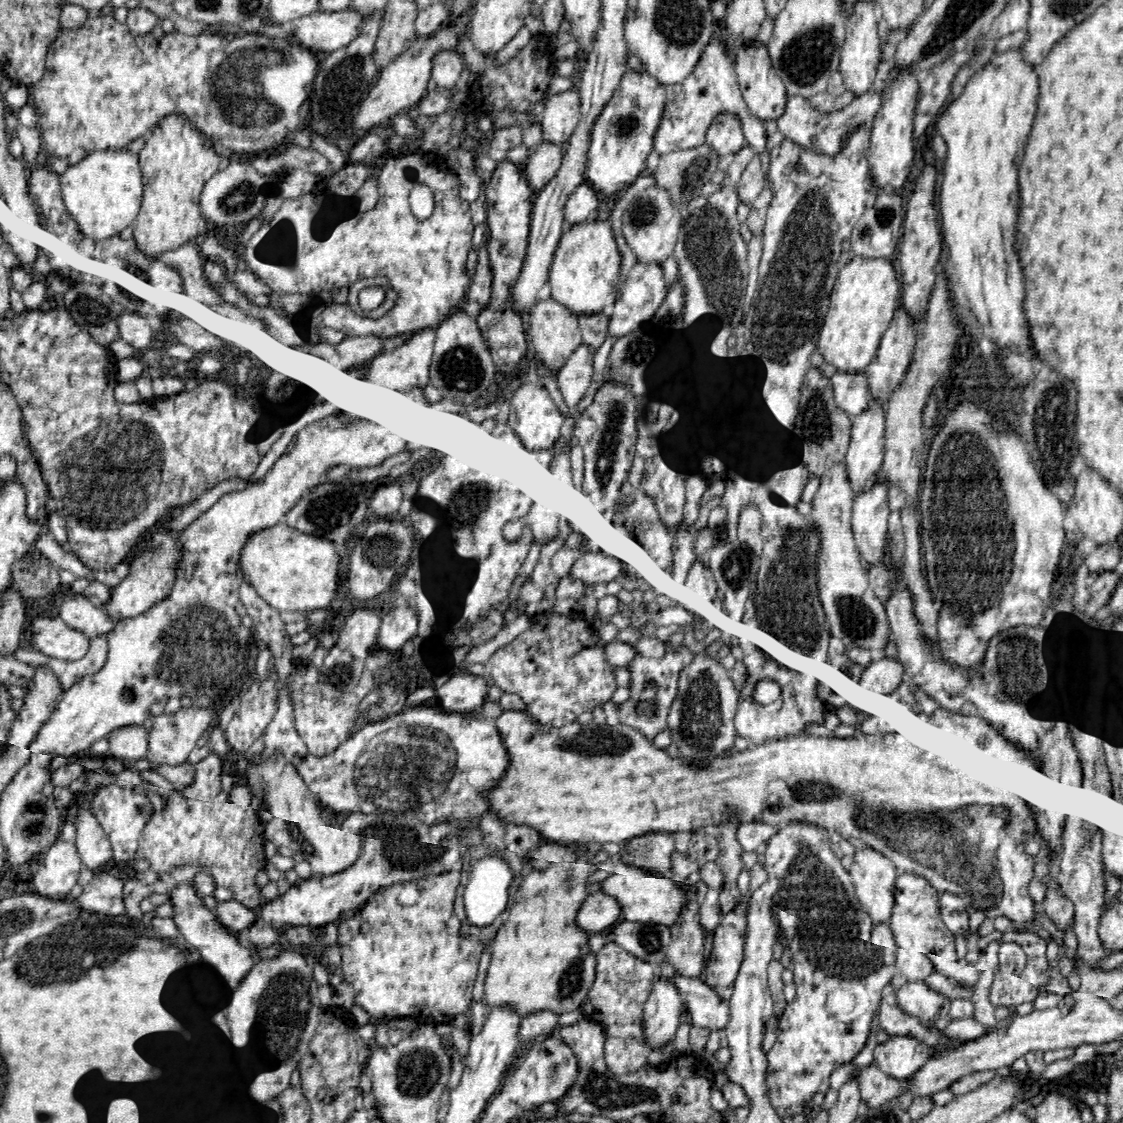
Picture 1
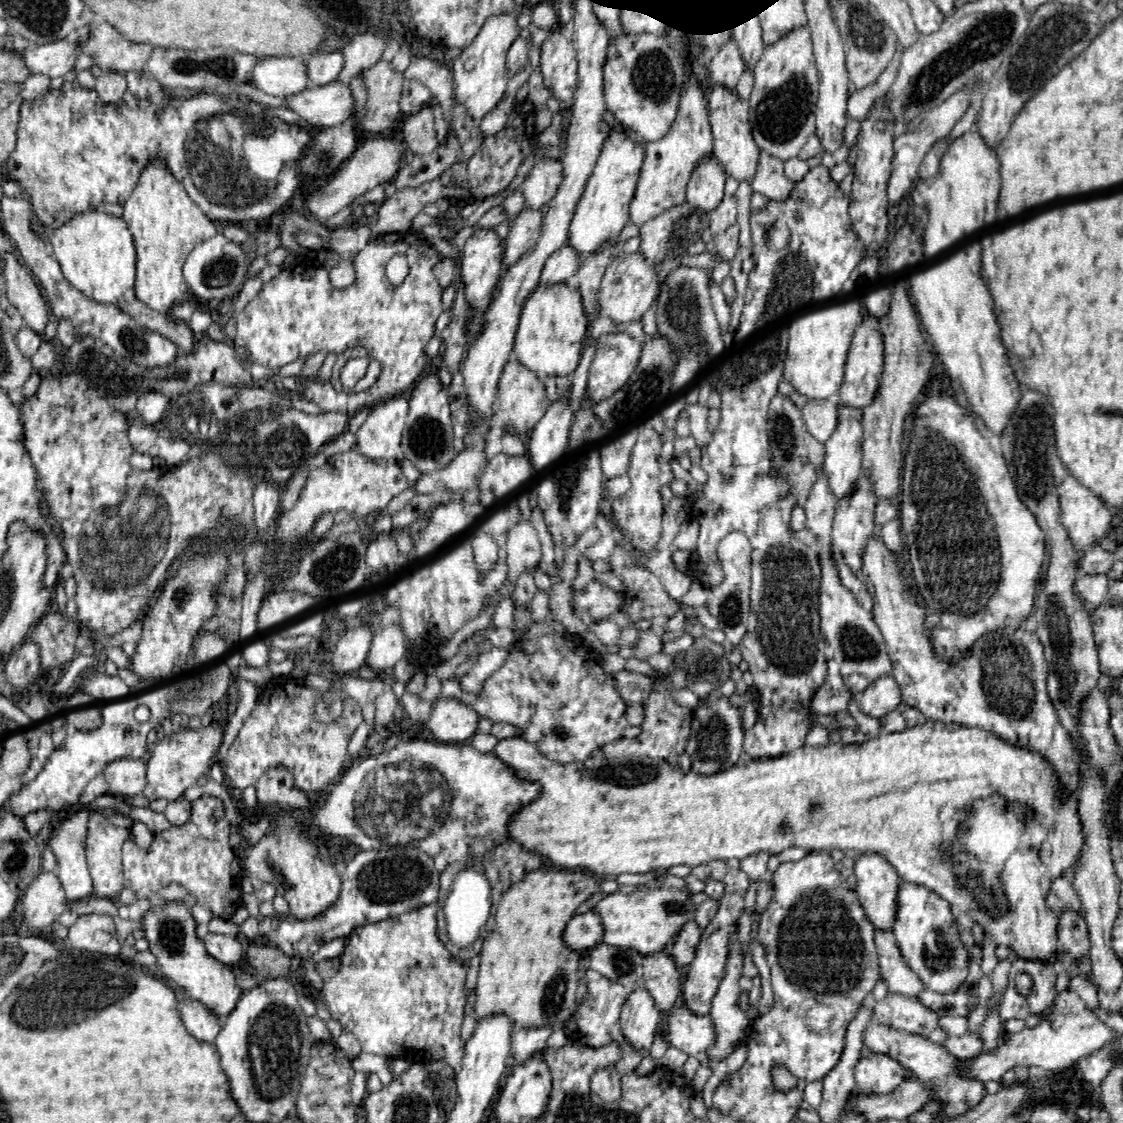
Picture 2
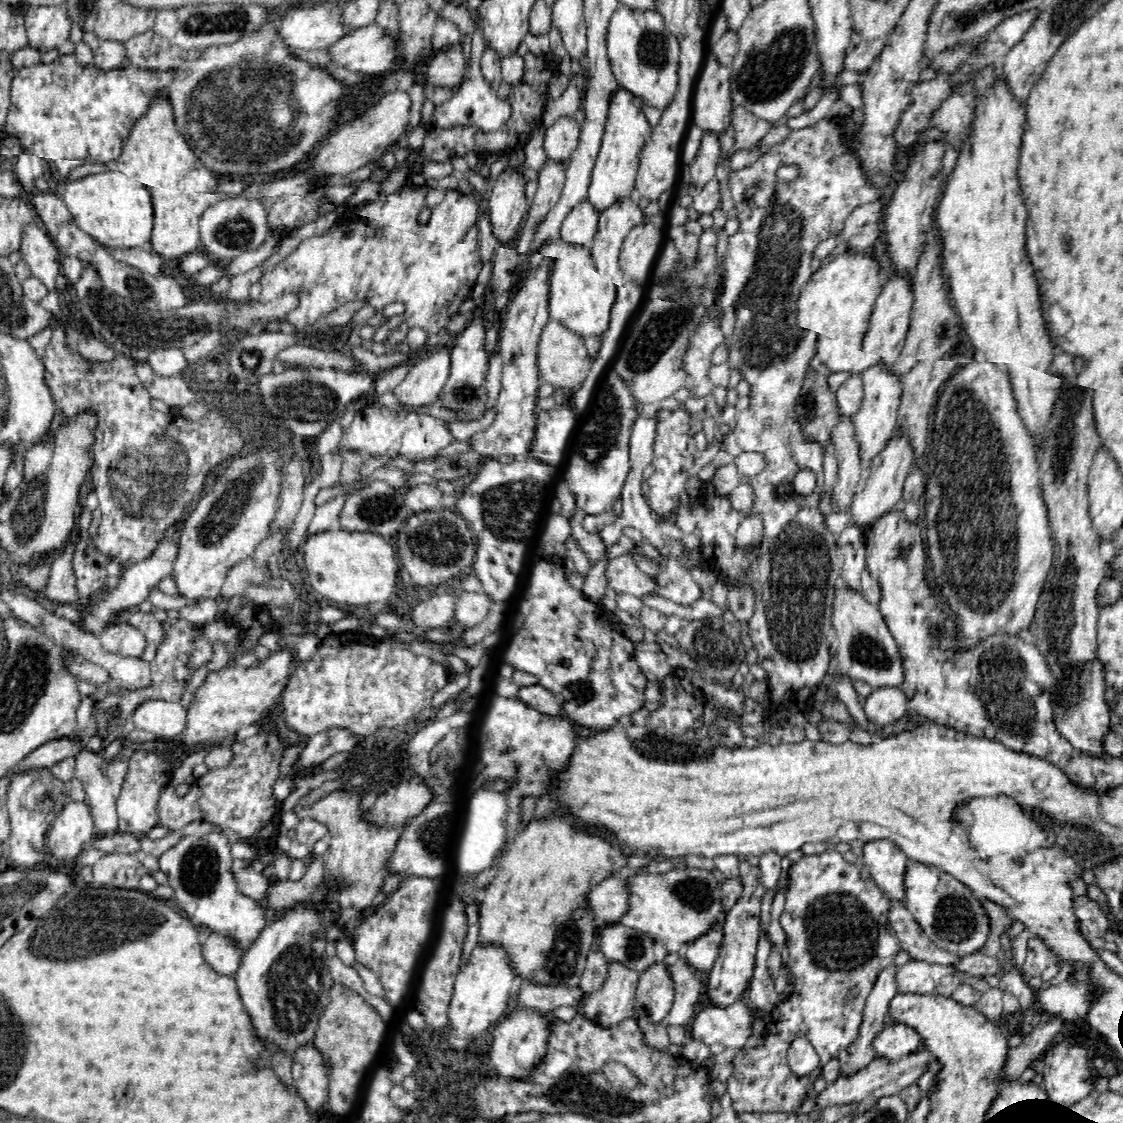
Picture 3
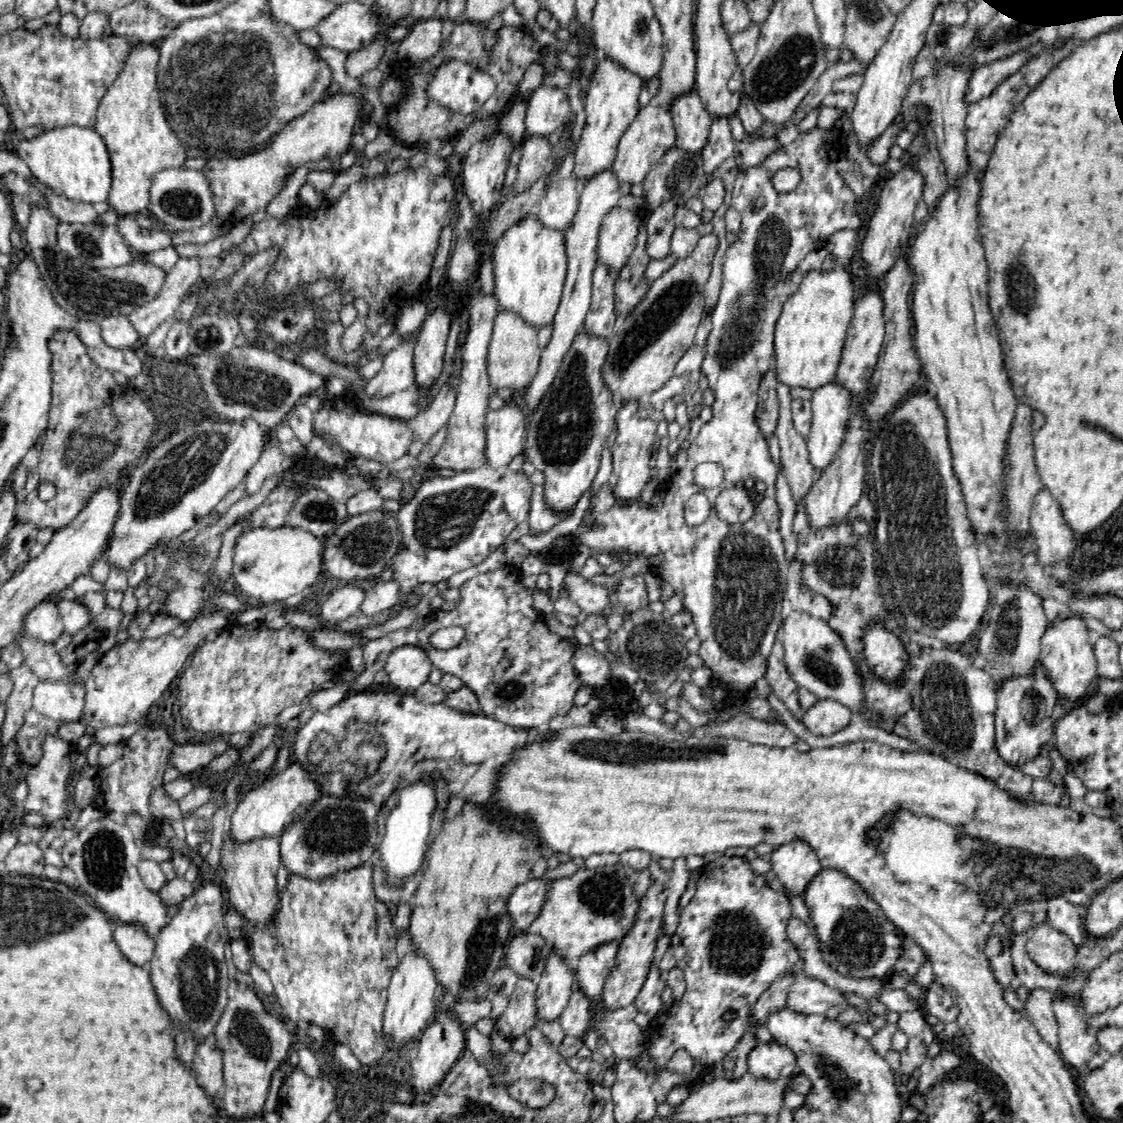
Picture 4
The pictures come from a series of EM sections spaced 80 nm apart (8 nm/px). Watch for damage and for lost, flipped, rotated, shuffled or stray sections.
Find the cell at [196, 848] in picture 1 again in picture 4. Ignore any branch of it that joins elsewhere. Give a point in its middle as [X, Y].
[125, 788]

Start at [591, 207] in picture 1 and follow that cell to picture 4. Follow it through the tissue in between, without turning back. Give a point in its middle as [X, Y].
[559, 206]

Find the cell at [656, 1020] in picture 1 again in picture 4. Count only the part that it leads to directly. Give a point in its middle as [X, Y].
[554, 990]

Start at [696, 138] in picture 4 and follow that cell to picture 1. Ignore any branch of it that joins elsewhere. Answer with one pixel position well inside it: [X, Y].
[724, 134]

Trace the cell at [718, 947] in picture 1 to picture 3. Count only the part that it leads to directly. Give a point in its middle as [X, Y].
[734, 969]

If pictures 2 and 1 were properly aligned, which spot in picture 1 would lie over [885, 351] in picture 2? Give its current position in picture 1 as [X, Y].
[920, 321]

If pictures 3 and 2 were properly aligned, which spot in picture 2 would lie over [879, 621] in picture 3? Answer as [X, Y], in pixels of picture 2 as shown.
[871, 621]

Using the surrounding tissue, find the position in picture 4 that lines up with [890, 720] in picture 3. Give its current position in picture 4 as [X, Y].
[831, 728]

